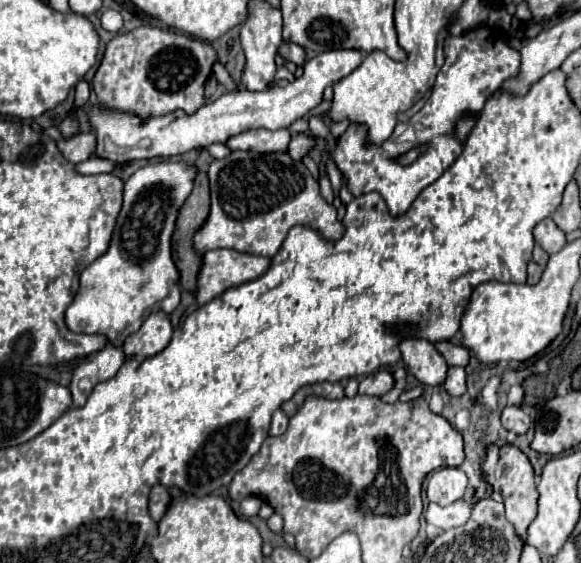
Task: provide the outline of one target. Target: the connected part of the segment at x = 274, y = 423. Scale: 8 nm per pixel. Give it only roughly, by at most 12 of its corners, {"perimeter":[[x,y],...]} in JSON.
{"perimeter":[[281,410],[273,414],[269,436],[281,436],[289,424]]}

